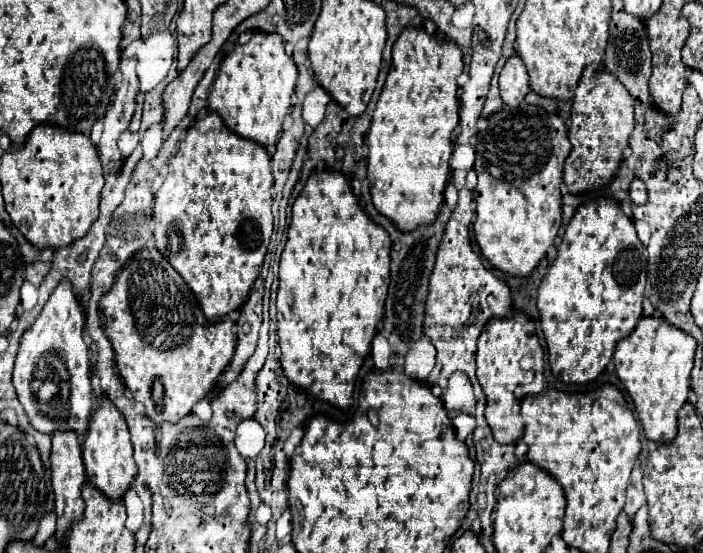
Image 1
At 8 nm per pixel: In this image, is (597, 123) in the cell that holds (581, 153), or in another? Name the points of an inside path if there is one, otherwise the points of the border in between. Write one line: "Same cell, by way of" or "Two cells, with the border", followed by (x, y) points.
Same cell, by way of (589, 157), (605, 144)

